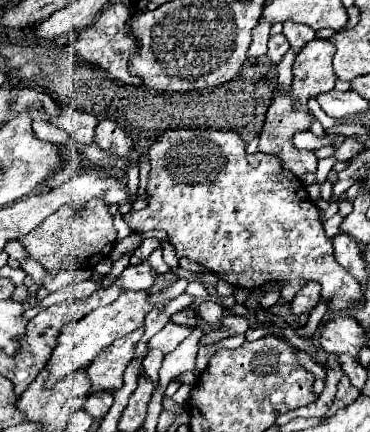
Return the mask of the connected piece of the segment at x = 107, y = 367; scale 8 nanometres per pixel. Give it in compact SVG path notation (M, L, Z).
M138 328L130 336L114 340L108 348L104 348L100 352L100 356L94 360L94 364L90 364L86 370L90 384L92 384L90 394L116 392L118 388L122 388L122 384L124 384L122 374L124 374L126 366L130 364L130 360L134 358L134 348L136 348L138 340L142 338L142 334L144 334L144 328Z

